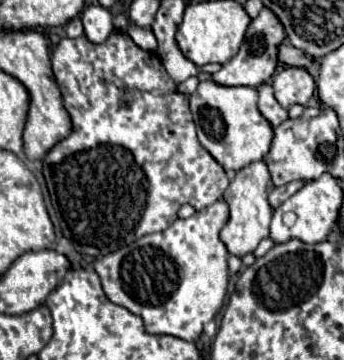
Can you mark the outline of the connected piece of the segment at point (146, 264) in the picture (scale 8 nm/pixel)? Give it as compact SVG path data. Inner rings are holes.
M223 198L213 202L211 206L195 212L191 218L177 218L167 230L147 234L133 244L111 252L109 256L101 256L95 260L93 268L103 282L103 290L119 306L125 306L129 312L143 318L149 334L169 334L187 342L195 342L203 334L203 326L215 318L221 310L227 284L229 284L229 268L227 268L227 248L219 238L221 228L229 220L229 206Z

